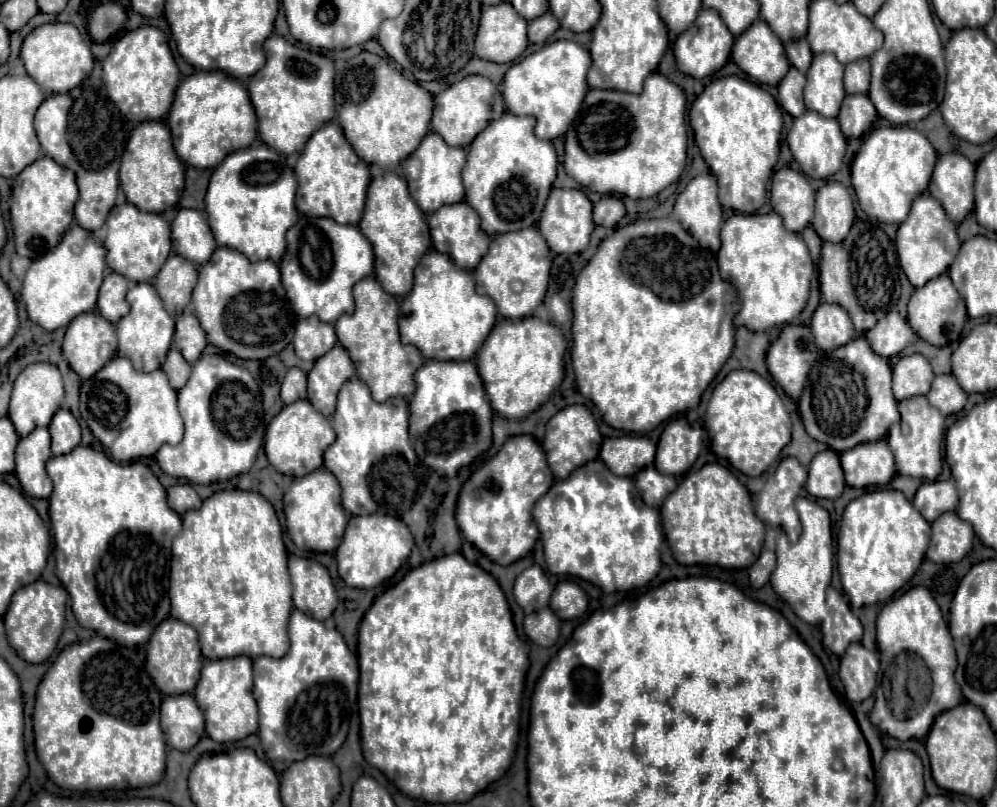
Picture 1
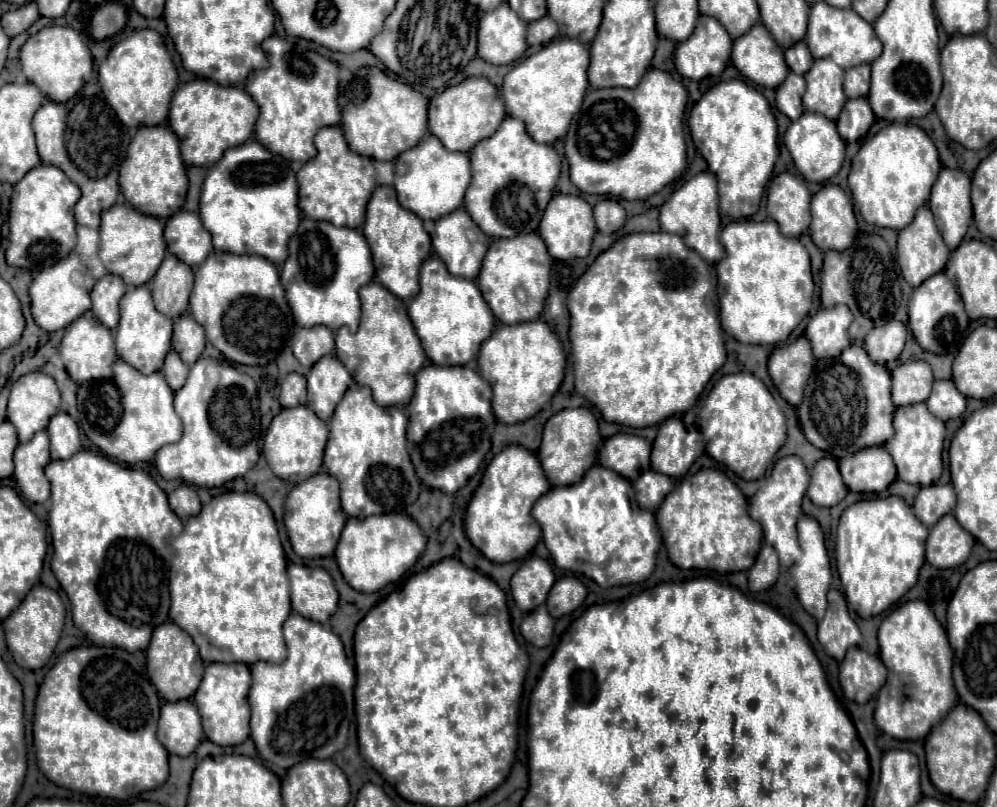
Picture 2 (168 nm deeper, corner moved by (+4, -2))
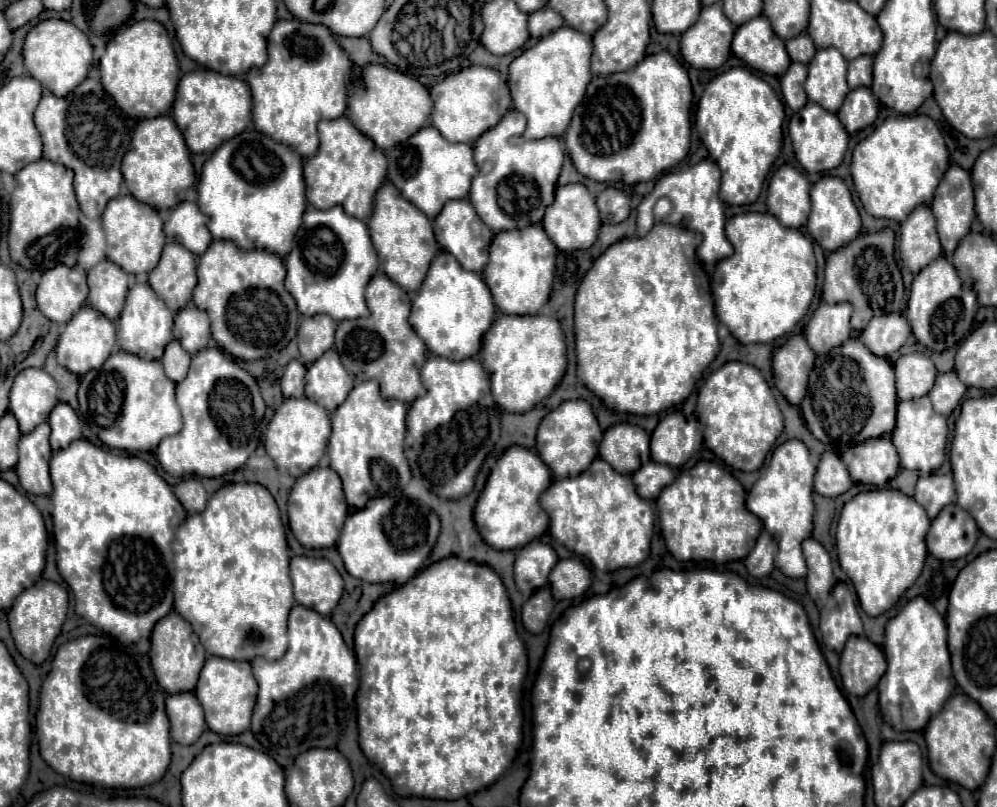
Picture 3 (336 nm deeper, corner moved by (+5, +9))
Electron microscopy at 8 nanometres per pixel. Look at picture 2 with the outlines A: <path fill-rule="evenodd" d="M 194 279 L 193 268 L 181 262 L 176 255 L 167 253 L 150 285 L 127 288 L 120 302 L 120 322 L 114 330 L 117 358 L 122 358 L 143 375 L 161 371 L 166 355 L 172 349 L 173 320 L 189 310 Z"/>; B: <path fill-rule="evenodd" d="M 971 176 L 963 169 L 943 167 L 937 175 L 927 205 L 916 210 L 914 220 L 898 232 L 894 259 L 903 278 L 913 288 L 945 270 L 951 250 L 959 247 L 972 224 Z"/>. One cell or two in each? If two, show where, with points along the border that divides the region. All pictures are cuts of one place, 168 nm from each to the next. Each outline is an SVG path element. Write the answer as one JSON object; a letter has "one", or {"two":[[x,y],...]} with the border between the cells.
{"A":{"two":[[150,285],[151,297],[155,308],[173,319]]},"B":{"two":[[927,205],[940,233],[940,237],[950,250]]}}

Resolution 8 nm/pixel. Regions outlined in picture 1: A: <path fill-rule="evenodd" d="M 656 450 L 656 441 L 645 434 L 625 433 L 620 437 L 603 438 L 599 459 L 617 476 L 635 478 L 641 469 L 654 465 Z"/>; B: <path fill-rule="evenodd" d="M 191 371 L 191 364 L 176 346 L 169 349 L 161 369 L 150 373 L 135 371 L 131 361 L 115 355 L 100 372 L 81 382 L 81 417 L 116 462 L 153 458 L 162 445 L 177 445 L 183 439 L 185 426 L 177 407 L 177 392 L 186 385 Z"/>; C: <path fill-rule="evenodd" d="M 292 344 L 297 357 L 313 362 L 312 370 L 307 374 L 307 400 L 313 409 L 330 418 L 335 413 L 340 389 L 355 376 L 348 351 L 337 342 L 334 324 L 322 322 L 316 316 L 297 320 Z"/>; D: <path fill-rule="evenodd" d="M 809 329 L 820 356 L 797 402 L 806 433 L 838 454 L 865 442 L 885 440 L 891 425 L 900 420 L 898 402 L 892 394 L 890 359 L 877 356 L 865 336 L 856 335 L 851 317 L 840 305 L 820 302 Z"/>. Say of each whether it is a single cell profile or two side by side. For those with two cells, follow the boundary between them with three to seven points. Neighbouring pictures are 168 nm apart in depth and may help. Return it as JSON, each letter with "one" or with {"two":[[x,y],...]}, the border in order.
{"A":"one","B":{"two":[[161,368],[169,384],[177,391]]},"C":{"two":[[336,341],[325,352],[313,362]]},"D":{"two":[[856,335],[833,351],[823,351],[820,353]]}}

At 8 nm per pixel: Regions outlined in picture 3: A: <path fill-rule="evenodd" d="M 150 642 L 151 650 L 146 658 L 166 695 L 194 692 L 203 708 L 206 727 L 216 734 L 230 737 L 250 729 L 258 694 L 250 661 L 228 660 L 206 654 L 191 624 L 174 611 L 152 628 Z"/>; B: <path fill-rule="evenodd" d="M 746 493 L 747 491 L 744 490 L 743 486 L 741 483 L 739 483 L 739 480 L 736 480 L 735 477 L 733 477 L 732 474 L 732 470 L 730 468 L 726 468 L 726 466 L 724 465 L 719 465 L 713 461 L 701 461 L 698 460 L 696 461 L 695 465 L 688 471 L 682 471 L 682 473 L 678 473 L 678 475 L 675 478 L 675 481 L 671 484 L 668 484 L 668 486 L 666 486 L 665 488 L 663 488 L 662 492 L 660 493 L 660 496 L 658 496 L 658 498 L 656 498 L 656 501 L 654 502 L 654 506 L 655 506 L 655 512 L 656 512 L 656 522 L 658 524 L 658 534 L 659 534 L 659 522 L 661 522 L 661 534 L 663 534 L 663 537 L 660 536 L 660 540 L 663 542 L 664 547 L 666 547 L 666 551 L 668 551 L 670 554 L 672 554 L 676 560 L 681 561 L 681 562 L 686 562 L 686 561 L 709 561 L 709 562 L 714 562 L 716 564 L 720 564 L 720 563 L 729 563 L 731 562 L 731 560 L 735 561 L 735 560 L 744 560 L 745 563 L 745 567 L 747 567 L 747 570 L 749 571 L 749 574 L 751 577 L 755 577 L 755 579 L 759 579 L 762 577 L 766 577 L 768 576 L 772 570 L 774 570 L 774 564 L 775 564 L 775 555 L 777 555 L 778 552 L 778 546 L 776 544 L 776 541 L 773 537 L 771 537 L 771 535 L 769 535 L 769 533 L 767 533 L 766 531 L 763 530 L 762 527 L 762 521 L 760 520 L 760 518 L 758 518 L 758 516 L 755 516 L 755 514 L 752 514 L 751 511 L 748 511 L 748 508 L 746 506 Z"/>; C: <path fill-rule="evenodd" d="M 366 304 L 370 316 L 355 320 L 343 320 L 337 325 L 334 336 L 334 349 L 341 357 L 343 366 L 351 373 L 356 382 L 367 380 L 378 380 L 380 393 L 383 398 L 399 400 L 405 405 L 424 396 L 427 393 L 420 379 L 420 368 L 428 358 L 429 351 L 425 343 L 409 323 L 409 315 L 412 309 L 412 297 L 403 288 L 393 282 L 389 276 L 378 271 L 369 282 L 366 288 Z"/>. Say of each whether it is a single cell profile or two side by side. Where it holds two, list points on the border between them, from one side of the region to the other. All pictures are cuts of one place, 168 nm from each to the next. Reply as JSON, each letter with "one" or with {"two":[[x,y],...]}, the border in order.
{"A":{"two":[[208,655],[203,661],[195,681],[194,691]]},"B":{"two":[[763,530],[754,545],[744,559]]},"C":"one"}

